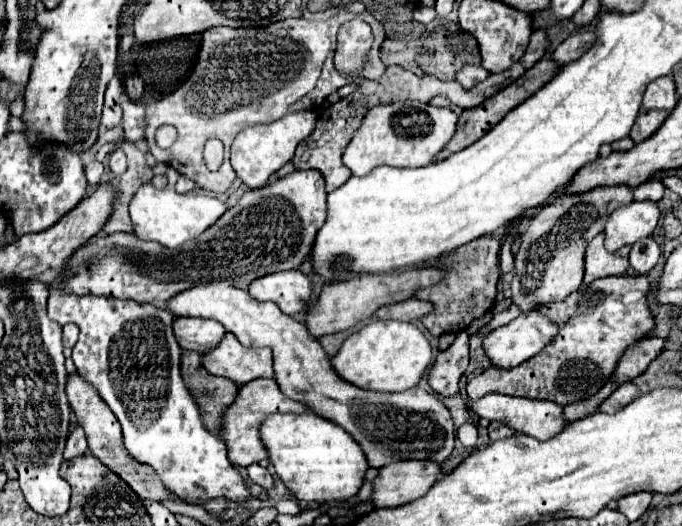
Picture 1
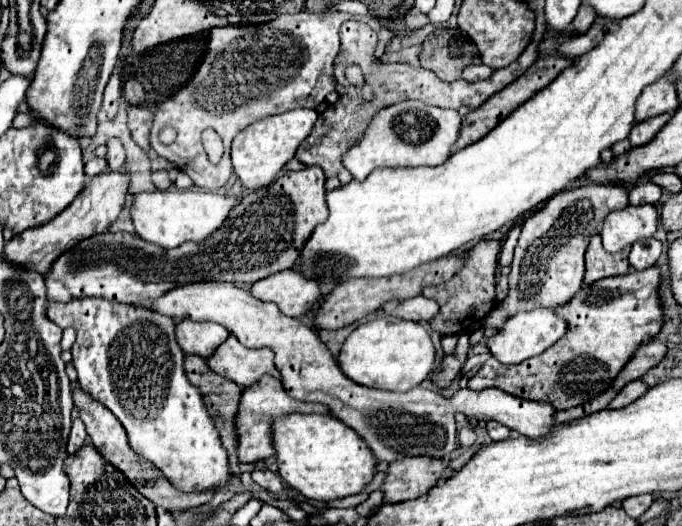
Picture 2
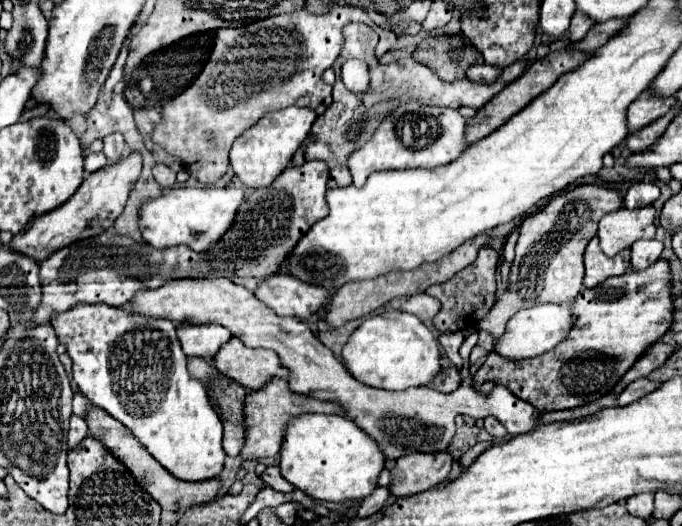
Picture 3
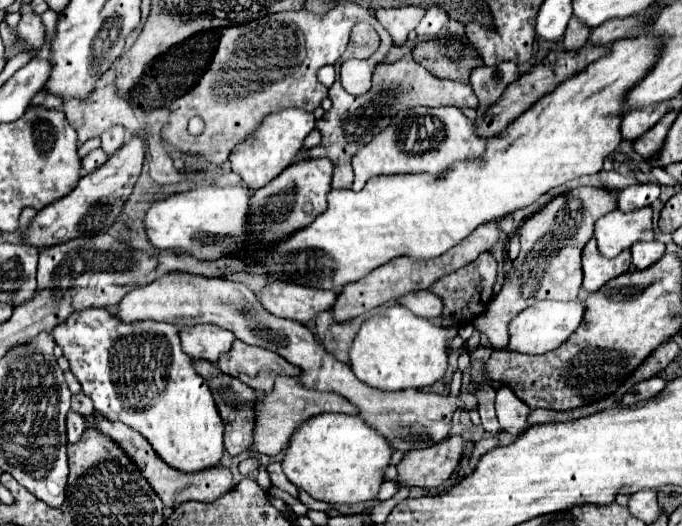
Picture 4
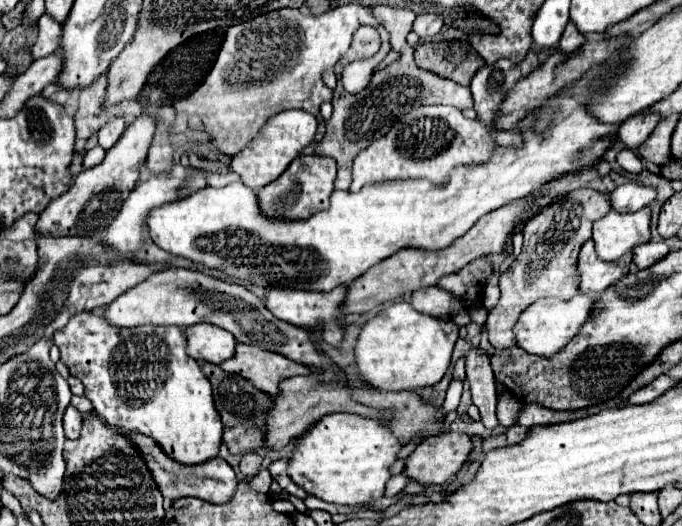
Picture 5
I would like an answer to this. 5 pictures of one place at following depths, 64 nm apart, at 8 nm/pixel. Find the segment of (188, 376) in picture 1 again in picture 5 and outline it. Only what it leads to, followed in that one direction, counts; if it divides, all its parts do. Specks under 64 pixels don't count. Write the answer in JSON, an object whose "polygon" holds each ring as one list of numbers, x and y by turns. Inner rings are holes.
{"polygon":[[202,364,204,376,208,374,208,380,214,390,214,404,216,410,222,416,224,424,224,444,230,452,260,452,264,450,264,420,268,414,268,408,272,404,272,398,258,388,252,386,252,382,244,380,242,376,228,374,216,364]]}

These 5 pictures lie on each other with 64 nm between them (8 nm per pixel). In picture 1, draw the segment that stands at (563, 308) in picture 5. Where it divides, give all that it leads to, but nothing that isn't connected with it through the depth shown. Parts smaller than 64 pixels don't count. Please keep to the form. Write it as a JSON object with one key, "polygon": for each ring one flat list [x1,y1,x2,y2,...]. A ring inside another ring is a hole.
{"polygon":[[522,312,510,324,488,332,482,340,482,348,492,366,508,370,508,368,514,368,514,366,522,364,524,360,536,356,536,352,540,352,552,340,552,336,556,336,556,332,558,332,556,326,548,320,544,320,544,316,540,316,538,312]]}

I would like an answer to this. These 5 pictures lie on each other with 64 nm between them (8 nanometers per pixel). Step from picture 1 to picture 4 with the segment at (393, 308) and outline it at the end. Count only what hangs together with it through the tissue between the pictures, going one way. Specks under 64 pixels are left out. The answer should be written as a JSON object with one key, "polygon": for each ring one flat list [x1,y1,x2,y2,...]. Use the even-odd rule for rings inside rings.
{"polygon":[[420,290,420,292,414,292,414,294,406,294,402,298,396,300,398,304,406,306,408,310,416,312,416,316,422,316,422,318,438,318,442,314,442,300,436,298,436,294,432,294,430,290]]}

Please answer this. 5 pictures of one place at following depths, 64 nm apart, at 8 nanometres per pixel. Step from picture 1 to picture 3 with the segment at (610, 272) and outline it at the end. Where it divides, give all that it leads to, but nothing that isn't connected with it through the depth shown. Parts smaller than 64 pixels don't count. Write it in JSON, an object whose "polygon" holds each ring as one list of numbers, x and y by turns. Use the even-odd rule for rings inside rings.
{"polygon":[[594,236,584,252,585,276,583,285,586,288,594,288,596,284,604,282,610,276,620,276,630,268,630,250,622,250,616,256,606,256,600,246,598,238]]}

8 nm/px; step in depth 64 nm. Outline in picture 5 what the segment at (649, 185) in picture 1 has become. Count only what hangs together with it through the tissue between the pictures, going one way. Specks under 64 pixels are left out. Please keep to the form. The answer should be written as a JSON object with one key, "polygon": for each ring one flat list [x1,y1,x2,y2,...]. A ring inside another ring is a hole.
{"polygon":[[626,182,610,194,612,208,618,212,636,212,648,206,654,198,656,198,656,188,642,186,636,182]]}

